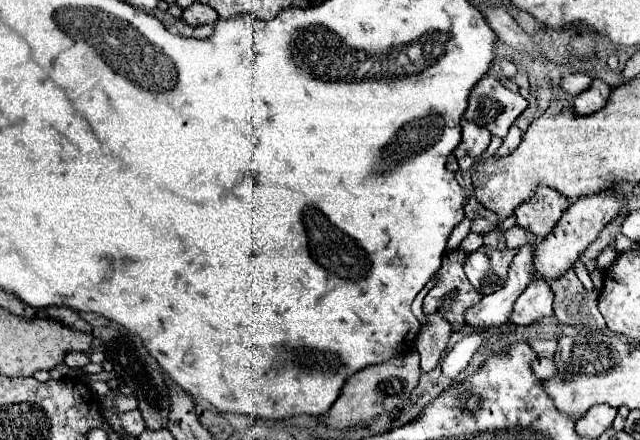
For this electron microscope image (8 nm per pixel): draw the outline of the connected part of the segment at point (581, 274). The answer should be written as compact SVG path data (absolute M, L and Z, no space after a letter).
M577 261L574 264L574 270L577 277L580 279L581 283L587 290L594 289L593 282L588 274L588 271L580 261Z

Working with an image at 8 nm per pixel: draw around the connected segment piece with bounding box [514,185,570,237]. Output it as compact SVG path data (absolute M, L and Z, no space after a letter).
M540 185L534 191L534 197L522 203L522 207L514 209L516 223L532 231L536 237L548 235L548 231L552 231L554 223L558 223L560 215L564 213L564 209L568 209L568 205L570 199L566 199L562 193Z

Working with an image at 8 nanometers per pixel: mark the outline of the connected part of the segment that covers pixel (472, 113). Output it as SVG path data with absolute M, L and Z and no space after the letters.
M486 73L470 91L464 119L486 127L492 135L506 137L526 107L528 101L520 93L512 93L492 73Z

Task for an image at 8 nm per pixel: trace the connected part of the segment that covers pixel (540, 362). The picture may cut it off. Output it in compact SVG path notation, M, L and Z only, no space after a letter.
M534 359L532 373L538 379L550 379L550 375L554 375L554 361L552 359Z

